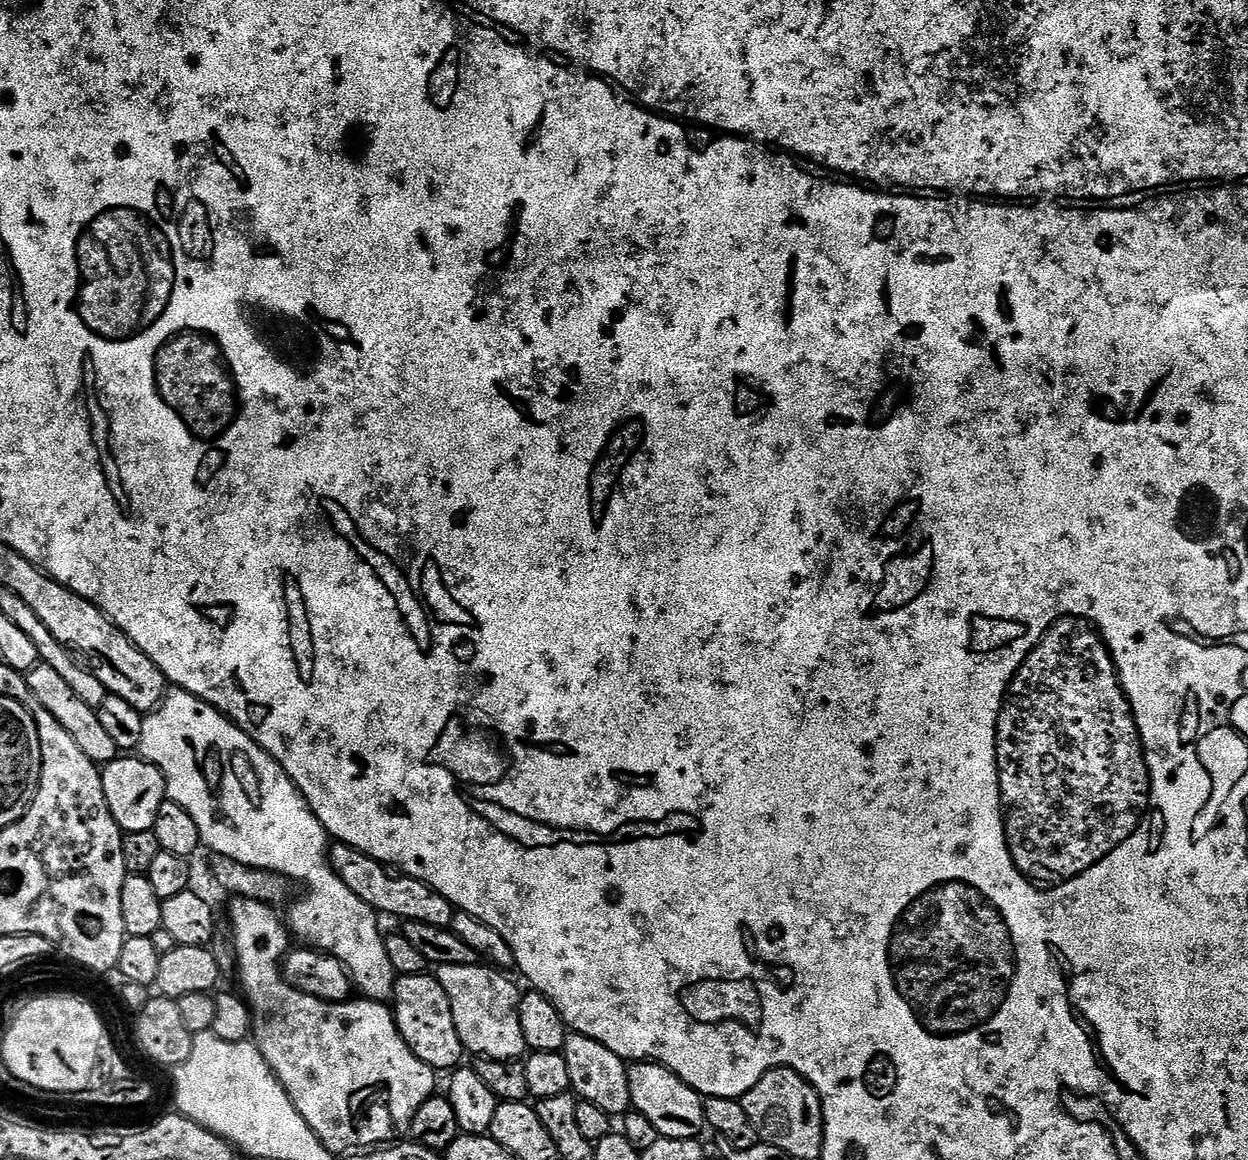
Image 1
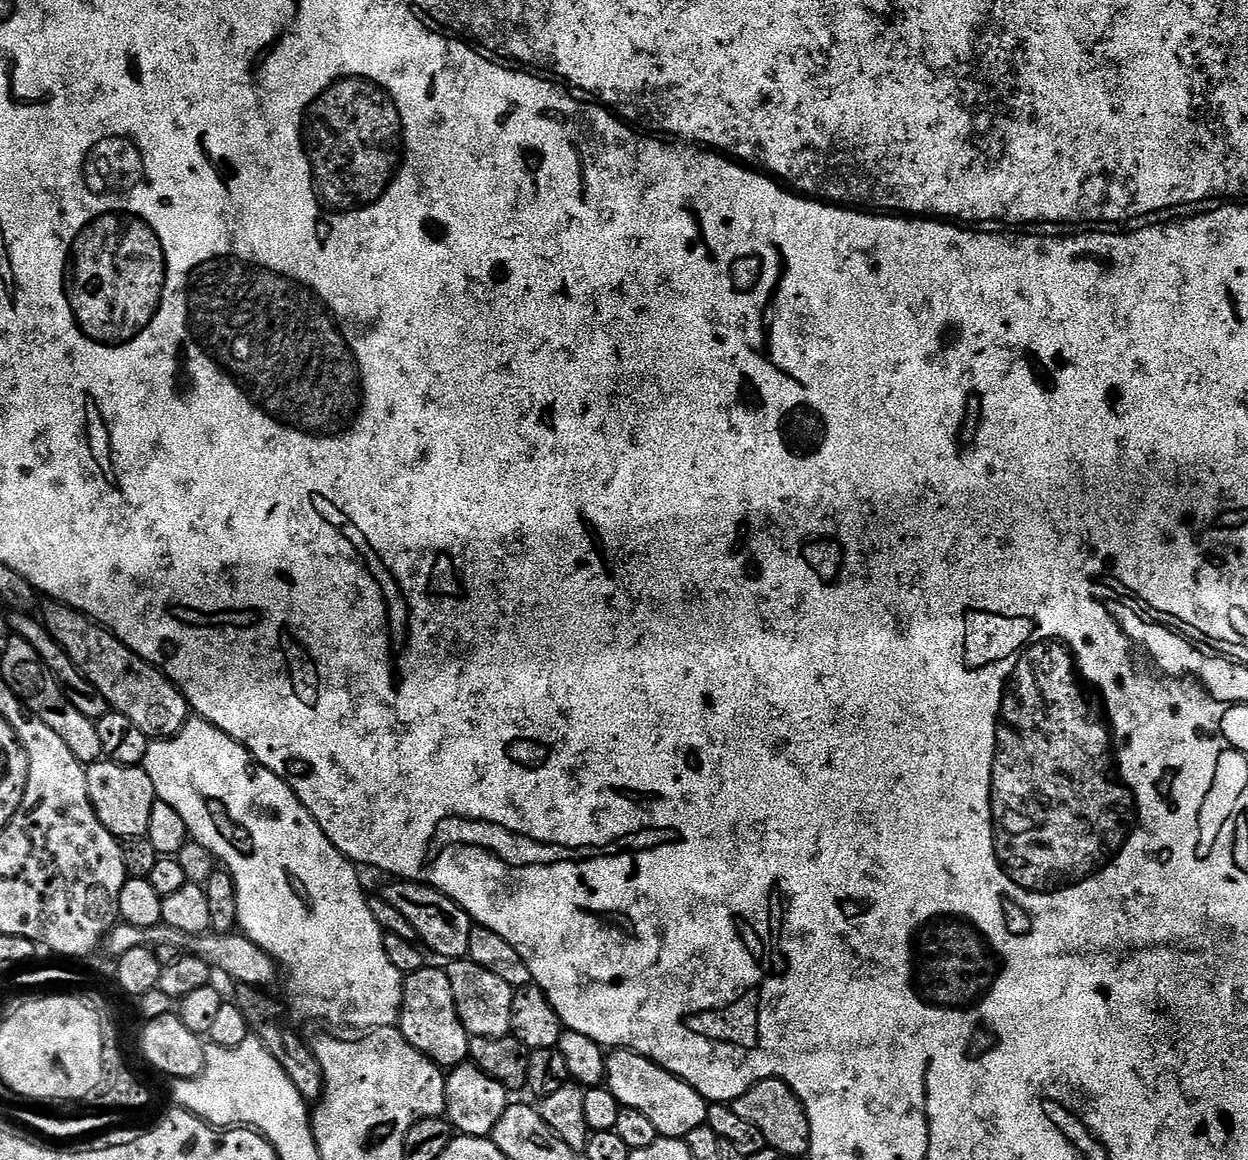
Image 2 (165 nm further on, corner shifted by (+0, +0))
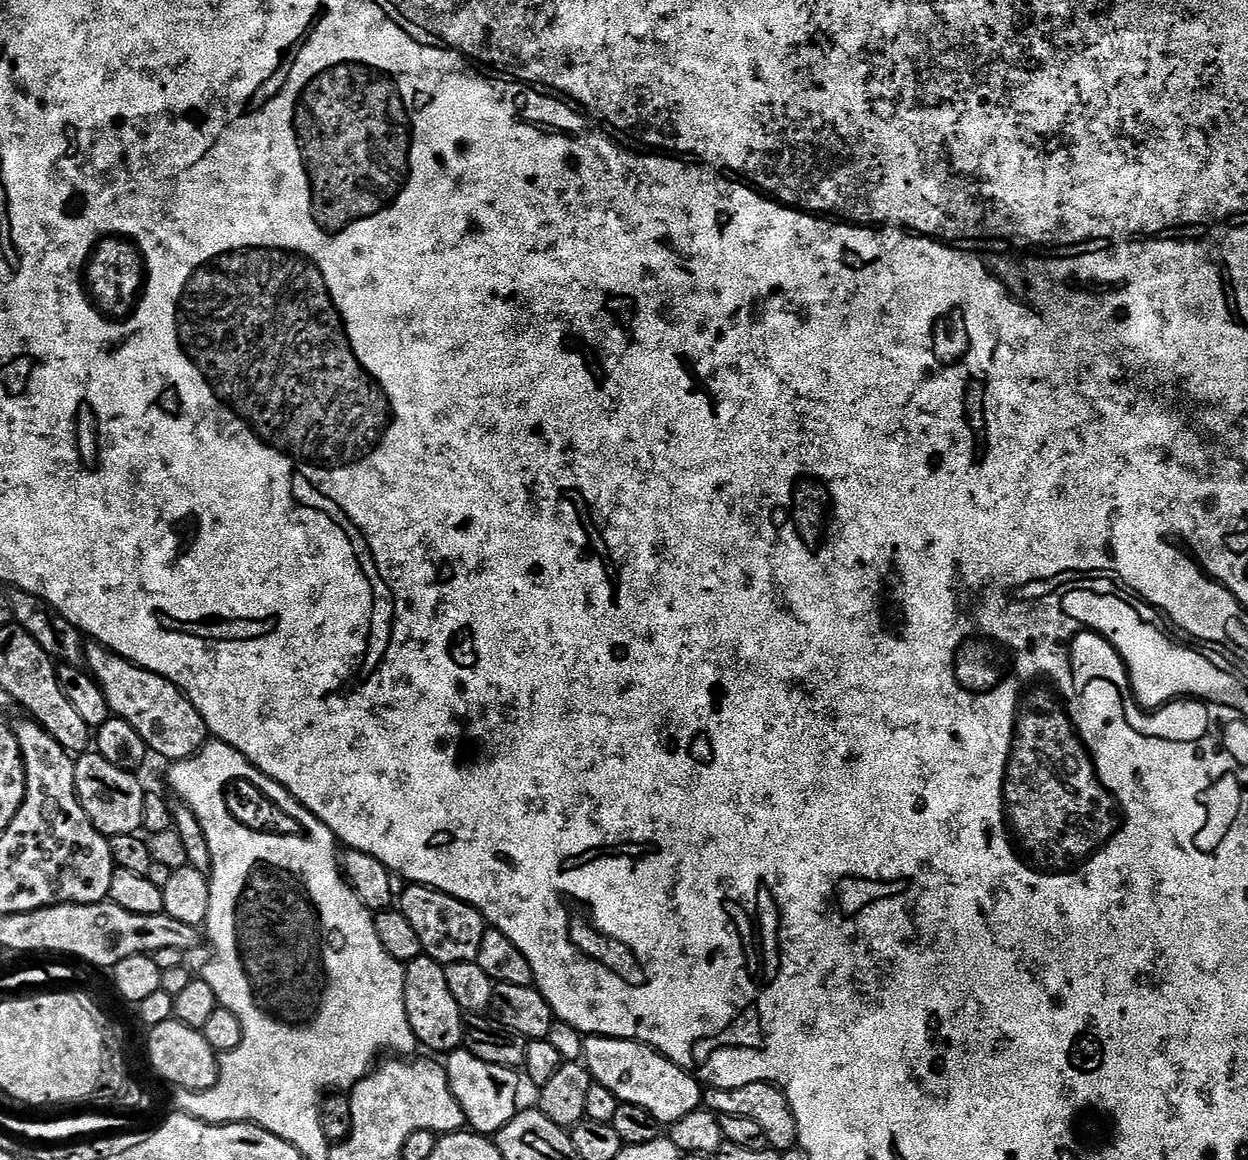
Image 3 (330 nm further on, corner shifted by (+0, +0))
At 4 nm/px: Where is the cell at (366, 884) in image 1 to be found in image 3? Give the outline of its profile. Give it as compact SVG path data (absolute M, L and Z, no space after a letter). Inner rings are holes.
M413 883L407 887L401 896L399 893L398 910L418 933L424 947L423 955L445 966L467 960L474 962L478 958L478 946L482 946L482 934L486 931L484 915L477 908L445 892L437 892L435 888Z

